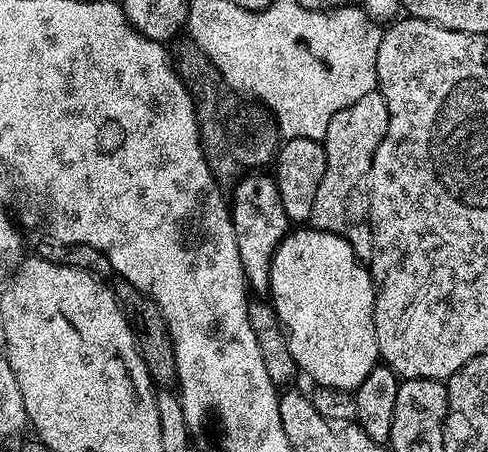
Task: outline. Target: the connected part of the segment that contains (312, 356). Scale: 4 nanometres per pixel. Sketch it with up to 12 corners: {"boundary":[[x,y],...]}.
{"boundary":[[289,232],[270,302],[297,371],[354,392],[376,285],[342,236]]}

